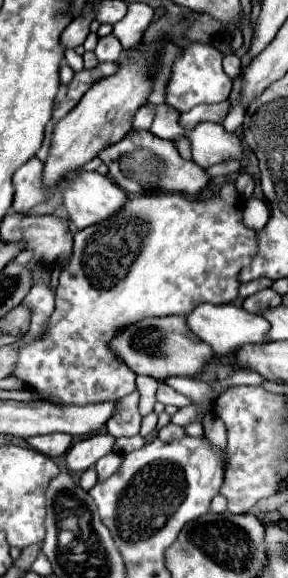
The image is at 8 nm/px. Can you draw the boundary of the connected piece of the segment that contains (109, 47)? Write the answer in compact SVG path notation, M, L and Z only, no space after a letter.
M113 33L107 35L107 37L101 37L99 43L97 43L97 47L95 47L95 55L97 55L99 61L115 63L115 61L119 61L121 53L123 53L123 47L121 47L119 39Z

